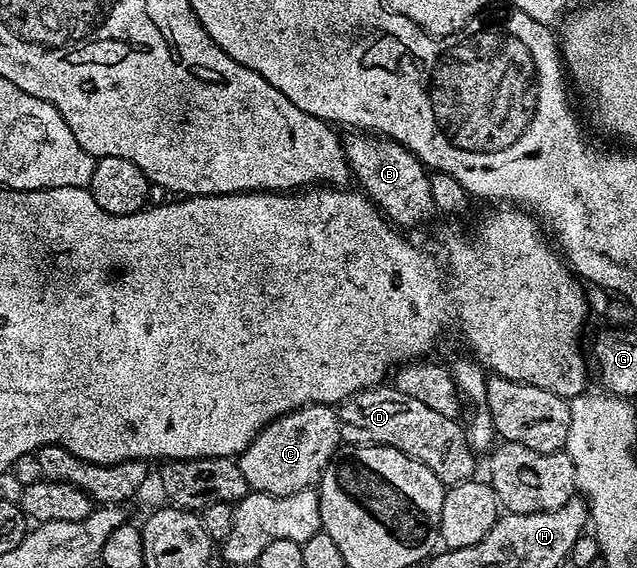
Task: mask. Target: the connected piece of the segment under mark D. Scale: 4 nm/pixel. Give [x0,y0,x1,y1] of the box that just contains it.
[336,385,478,483]

